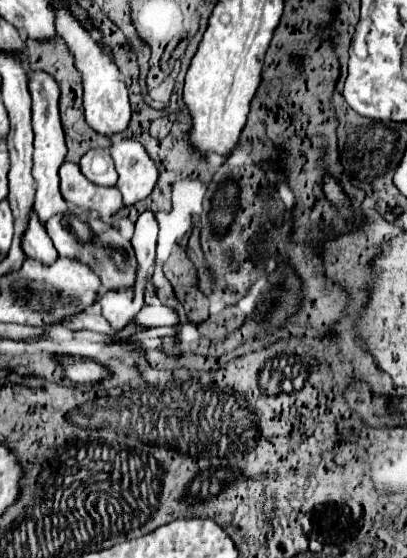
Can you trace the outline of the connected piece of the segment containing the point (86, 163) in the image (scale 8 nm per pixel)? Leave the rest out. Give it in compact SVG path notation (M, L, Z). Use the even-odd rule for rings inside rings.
M89 149L79 161L81 173L95 185L111 187L117 183L117 171L109 149Z

